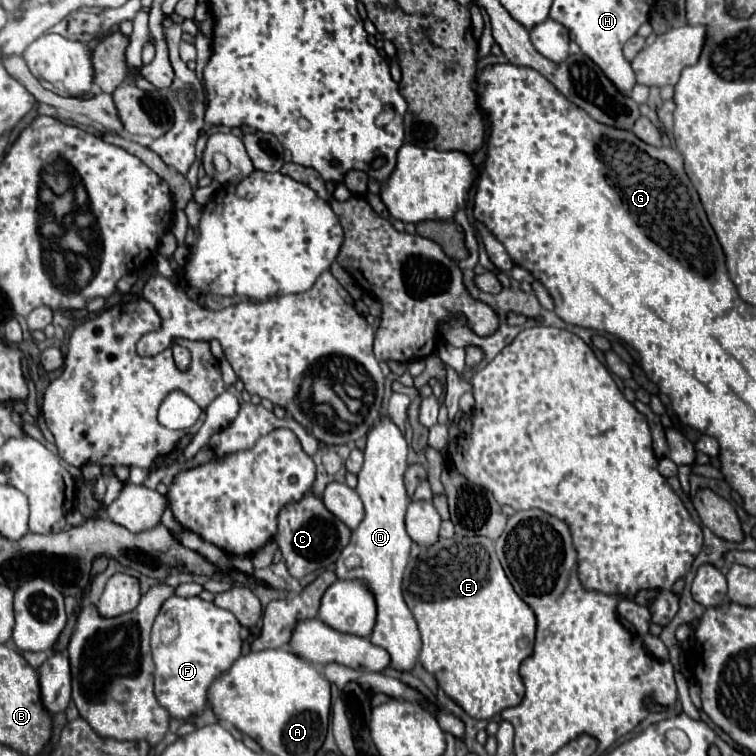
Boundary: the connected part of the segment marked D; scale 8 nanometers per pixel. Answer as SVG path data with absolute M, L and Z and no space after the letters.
M384 415L376 423L366 439L364 465L358 473L358 495L364 503L366 515L356 531L352 531L350 543L344 547L336 561L338 579L366 579L378 601L378 617L370 641L386 649L392 657L390 667L410 671L418 661L422 647L416 621L402 597L402 573L410 557L410 537L406 533L405 515L408 495L404 484L404 471L408 467L408 443L394 421Z

